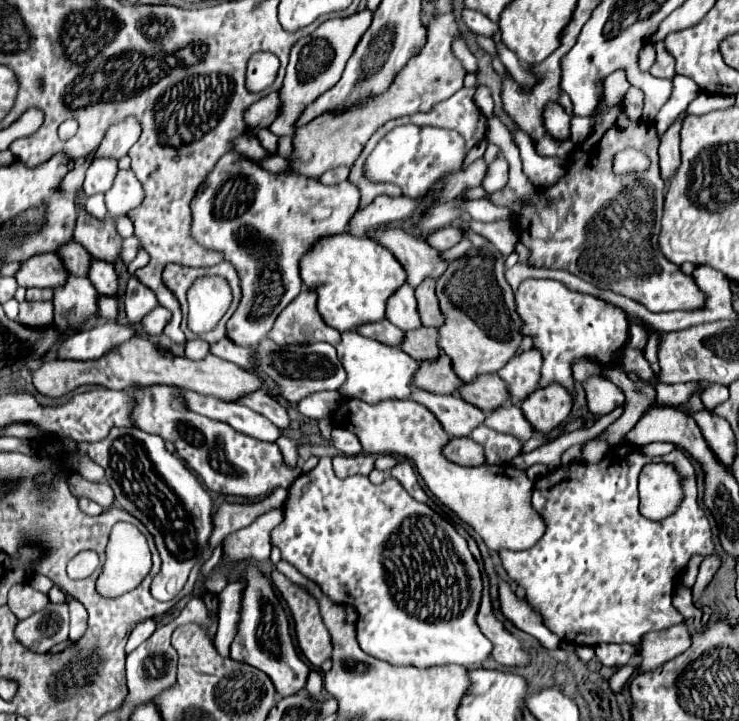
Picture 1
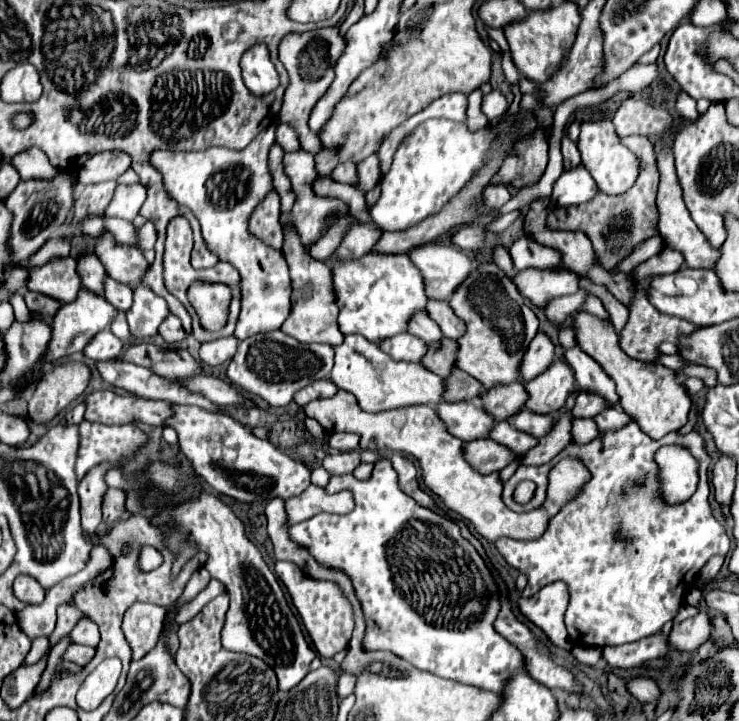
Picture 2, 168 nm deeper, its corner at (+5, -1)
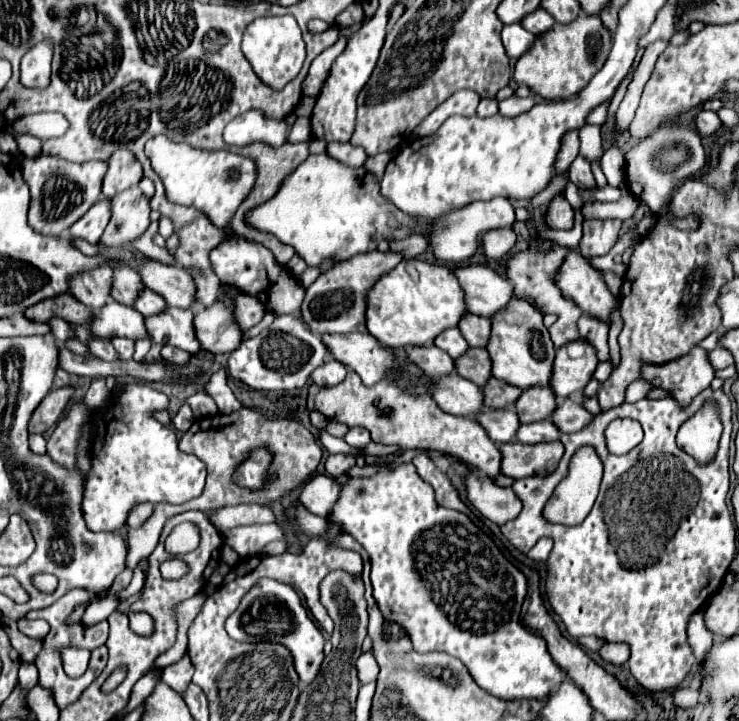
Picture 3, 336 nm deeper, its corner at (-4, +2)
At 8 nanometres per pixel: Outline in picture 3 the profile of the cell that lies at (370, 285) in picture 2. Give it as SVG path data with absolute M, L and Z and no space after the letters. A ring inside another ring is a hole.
M419 259L401 261L393 271L383 275L367 297L367 329L387 347L423 347L433 343L449 327L457 327L467 313L465 291L455 273L445 265Z

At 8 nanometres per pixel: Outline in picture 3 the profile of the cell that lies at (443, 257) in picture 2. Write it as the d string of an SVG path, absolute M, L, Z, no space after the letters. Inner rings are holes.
M465 263L453 269L467 299L467 311L481 317L493 317L497 311L505 309L511 301L513 287L505 277L497 275L483 263Z

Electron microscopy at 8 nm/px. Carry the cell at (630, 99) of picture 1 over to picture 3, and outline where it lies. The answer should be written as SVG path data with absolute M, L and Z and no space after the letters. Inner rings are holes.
M699 111L697 119L695 119L695 125L701 131L701 137L707 139L707 137L713 137L723 127L723 121L713 111Z

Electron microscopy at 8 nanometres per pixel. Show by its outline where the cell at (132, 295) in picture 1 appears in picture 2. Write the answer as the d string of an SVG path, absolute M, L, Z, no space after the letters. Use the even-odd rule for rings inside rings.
M140 284L134 288L132 308L126 312L130 334L134 338L150 338L158 334L160 322L168 316L168 306L164 298L156 296L148 286Z

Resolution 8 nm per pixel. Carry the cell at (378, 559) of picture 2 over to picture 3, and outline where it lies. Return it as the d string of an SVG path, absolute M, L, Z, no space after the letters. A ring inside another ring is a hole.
M407 463L407 465L399 465L395 471L381 471L373 477L355 477L355 479L349 479L347 483L343 483L343 495L339 497L339 503L335 505L335 511L331 513L329 521L333 523L339 523L341 531L343 533L351 533L369 553L371 557L371 581L373 581L373 597L381 609L381 613L385 615L387 621L395 621L399 625L403 625L413 641L413 647L417 653L427 653L427 651L447 651L449 655L455 655L459 657L465 667L471 671L473 679L477 681L479 687L483 687L485 691L489 691L491 695L499 697L499 699L505 699L505 701L517 701L517 699L547 699L565 679L567 679L567 671L561 669L553 657L549 655L547 651L547 645L545 645L545 639L535 635L533 631L529 631L523 623L519 623L519 615L521 615L521 605L523 605L523 599L525 599L525 593L527 593L527 579L525 575L499 551L499 547L493 543L493 539L483 533L467 515L459 513L459 511L453 511L453 509L447 509L447 507L439 507L437 501L435 501L435 493L433 493L433 487L429 483L425 483L413 463Z

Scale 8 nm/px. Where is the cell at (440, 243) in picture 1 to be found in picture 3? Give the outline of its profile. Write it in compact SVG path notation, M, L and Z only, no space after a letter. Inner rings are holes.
M511 227L489 231L489 233L483 237L483 251L485 251L485 255L487 255L489 259L493 259L493 261L503 259L513 245L515 245L515 231L513 231Z

